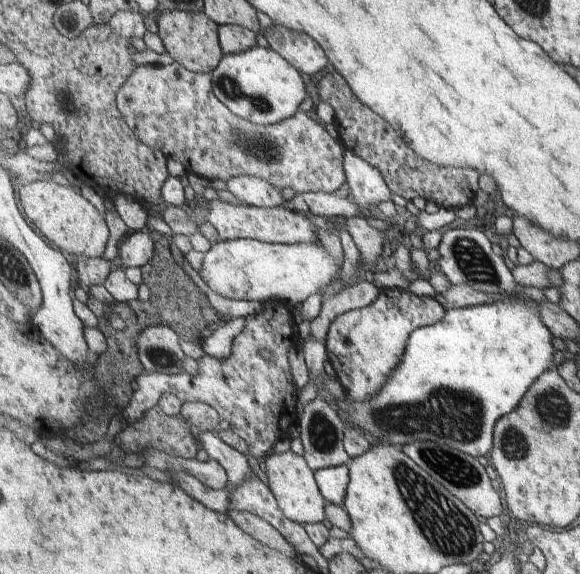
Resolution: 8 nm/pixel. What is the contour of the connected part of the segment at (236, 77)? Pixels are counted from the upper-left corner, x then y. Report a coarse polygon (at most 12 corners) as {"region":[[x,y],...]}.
{"region":[[270,46],[226,54],[217,97],[261,125],[293,118],[301,72]]}

